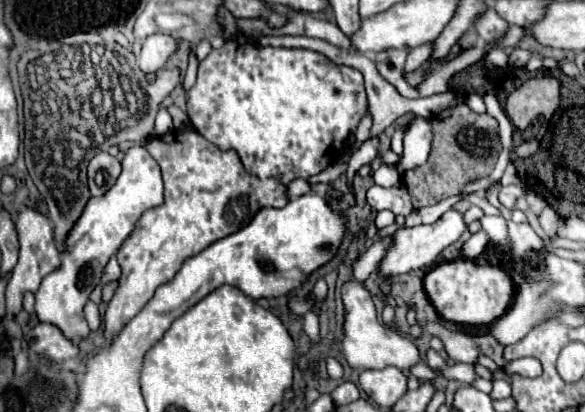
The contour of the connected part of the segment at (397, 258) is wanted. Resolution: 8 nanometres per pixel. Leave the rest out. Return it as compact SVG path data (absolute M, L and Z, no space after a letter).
M456 209L446 211L436 223L432 225L418 225L412 229L396 229L394 233L394 245L388 249L388 255L380 261L380 275L382 277L394 277L400 273L408 273L412 269L422 269L434 263L434 259L440 255L442 249L446 249L448 245L452 245L454 241L458 241L462 237L462 233L466 231L466 223L464 223L464 215Z

